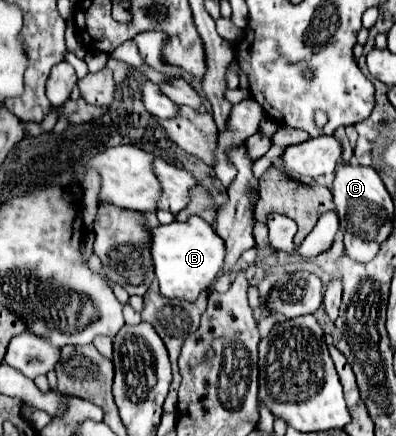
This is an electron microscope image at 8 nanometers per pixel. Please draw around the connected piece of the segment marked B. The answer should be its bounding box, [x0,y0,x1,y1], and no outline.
[151,216,225,302]

